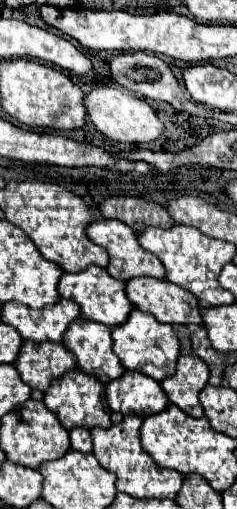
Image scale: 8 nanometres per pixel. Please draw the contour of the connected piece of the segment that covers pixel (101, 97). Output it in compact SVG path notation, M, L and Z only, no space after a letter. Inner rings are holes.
M96 87L84 99L88 109L88 119L106 137L122 143L152 143L164 133L164 123L158 119L152 105L120 87Z

